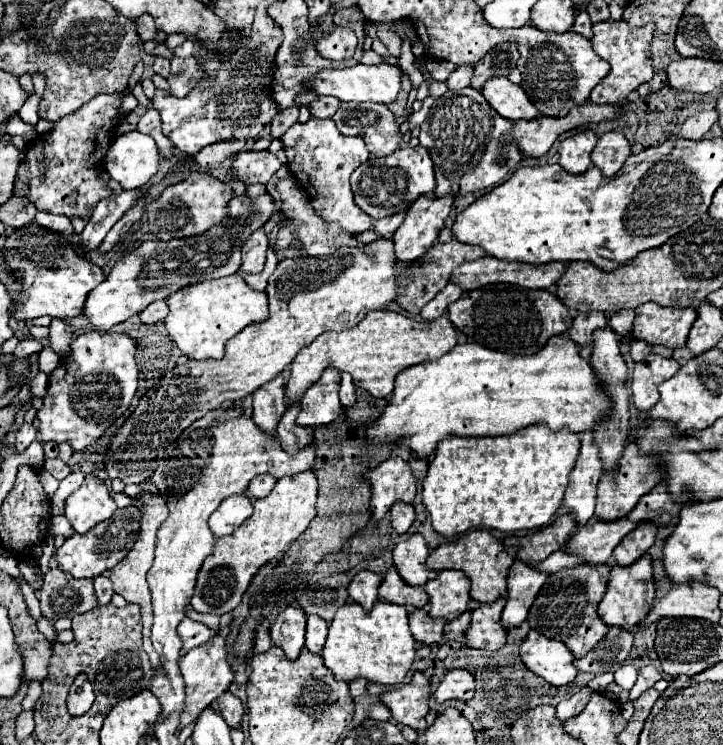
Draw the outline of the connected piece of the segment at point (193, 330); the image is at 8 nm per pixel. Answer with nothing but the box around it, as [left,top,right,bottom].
[165,275,269,359]

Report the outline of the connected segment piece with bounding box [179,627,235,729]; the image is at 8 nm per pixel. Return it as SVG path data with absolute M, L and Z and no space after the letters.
M225 627L225 629L219 629L217 631L217 637L219 639L211 639L207 641L205 645L197 647L197 649L191 649L187 655L181 657L181 675L185 679L185 685L187 685L187 699L185 699L185 711L181 713L181 729L185 725L189 725L191 721L195 721L195 717L213 701L217 699L221 693L225 693L229 689L229 685L233 683L233 669L227 661L227 649L225 649L225 639L229 635L231 627Z

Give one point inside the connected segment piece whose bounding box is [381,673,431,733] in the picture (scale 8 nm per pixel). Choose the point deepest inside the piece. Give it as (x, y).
(408, 704)

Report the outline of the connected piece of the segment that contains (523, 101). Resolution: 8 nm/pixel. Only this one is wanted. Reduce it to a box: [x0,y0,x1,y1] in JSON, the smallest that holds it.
[483,77,541,121]

